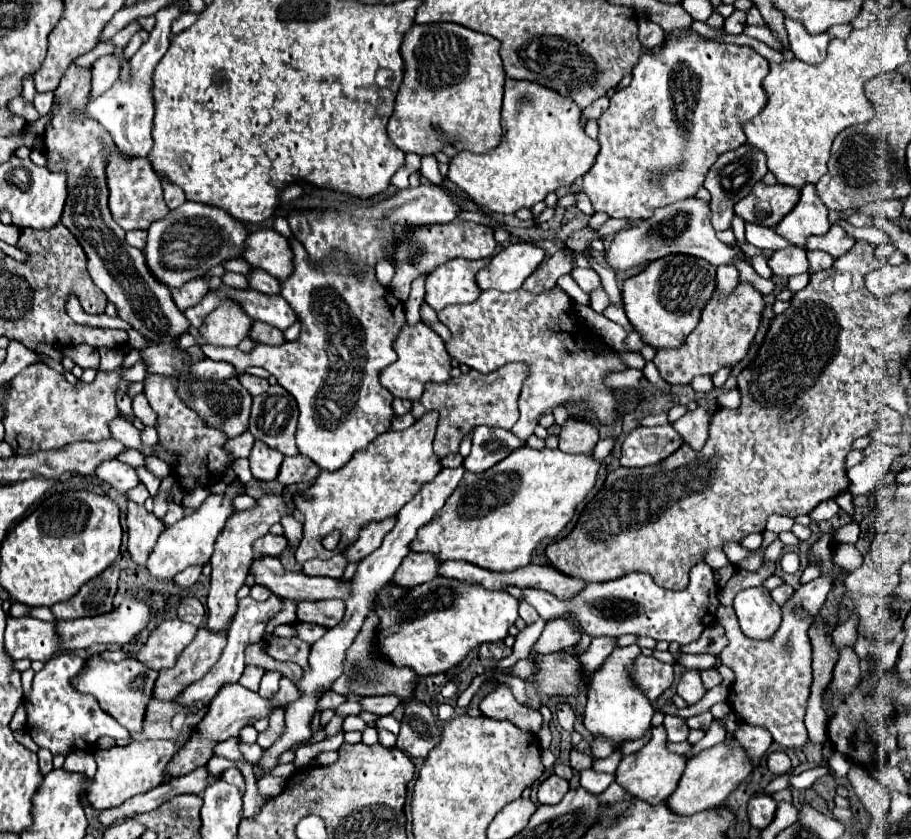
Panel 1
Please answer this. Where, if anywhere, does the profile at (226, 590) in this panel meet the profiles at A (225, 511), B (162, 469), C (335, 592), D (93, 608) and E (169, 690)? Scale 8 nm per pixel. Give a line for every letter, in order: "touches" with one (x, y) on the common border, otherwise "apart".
A: touches (219, 535)
B: apart
C: touches (250, 564)
D: apart
E: touches (213, 632)

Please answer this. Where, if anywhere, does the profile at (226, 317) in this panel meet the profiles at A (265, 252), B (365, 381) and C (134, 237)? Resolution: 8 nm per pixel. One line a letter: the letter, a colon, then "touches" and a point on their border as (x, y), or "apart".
A: apart
B: touches (219, 345)
C: apart

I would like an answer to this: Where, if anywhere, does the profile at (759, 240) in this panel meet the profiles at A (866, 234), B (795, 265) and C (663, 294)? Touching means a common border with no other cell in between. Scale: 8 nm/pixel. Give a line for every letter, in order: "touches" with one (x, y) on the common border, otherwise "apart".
A: apart
B: touches (782, 248)
C: apart

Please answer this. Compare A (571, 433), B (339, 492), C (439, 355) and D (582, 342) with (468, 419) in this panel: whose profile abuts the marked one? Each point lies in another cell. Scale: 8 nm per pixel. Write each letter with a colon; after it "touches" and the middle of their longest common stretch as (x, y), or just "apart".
A: apart
B: touches (435, 431)
C: touches (428, 382)
D: touches (521, 387)

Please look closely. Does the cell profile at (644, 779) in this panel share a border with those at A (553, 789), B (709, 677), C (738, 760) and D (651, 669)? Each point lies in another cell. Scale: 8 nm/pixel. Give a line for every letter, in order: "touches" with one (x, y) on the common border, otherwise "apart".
A: apart
B: apart
C: touches (678, 782)
D: apart

